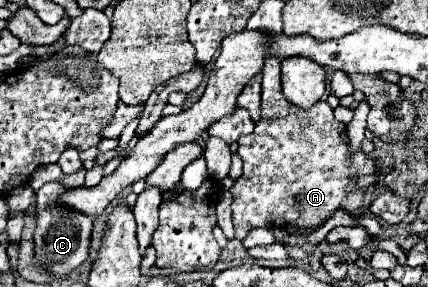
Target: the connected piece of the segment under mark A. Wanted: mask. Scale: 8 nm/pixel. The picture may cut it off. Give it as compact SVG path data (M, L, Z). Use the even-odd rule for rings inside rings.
M268 58L262 74L262 116L252 134L238 138L244 172L230 188L234 196L232 222L236 238L244 240L244 236L258 226L318 228L338 206L358 216L364 190L376 182L374 162L366 158L364 152L350 156L346 126L336 122L328 102L320 100L310 110L304 110L284 98L278 58ZM352 174L358 176L358 182L348 194L346 186Z

